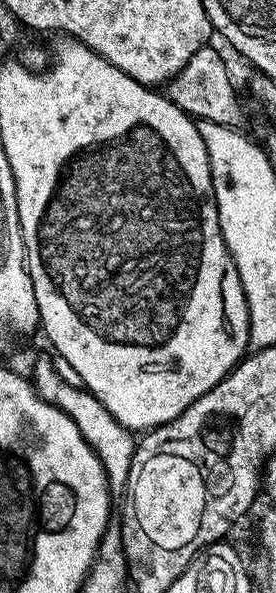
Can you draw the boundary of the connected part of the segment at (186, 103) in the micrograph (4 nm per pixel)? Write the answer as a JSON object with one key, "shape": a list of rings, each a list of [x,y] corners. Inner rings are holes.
{"shape":[[[207,45],[192,53],[192,61],[176,73],[176,77],[171,79],[168,84],[168,97],[176,104],[181,111],[198,121],[212,121],[216,125],[224,125],[235,129],[241,128],[242,123],[242,103],[238,100],[238,91],[234,88],[234,83],[230,80],[230,71],[226,68],[226,63],[222,60],[220,52],[214,45]]]}

